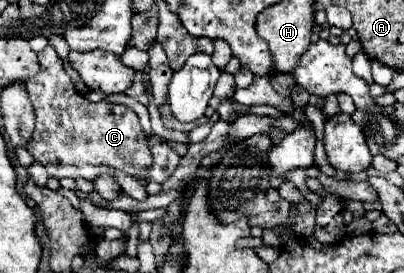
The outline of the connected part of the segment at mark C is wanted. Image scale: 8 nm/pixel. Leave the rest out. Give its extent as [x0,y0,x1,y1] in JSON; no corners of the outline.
[25,46,151,180]

